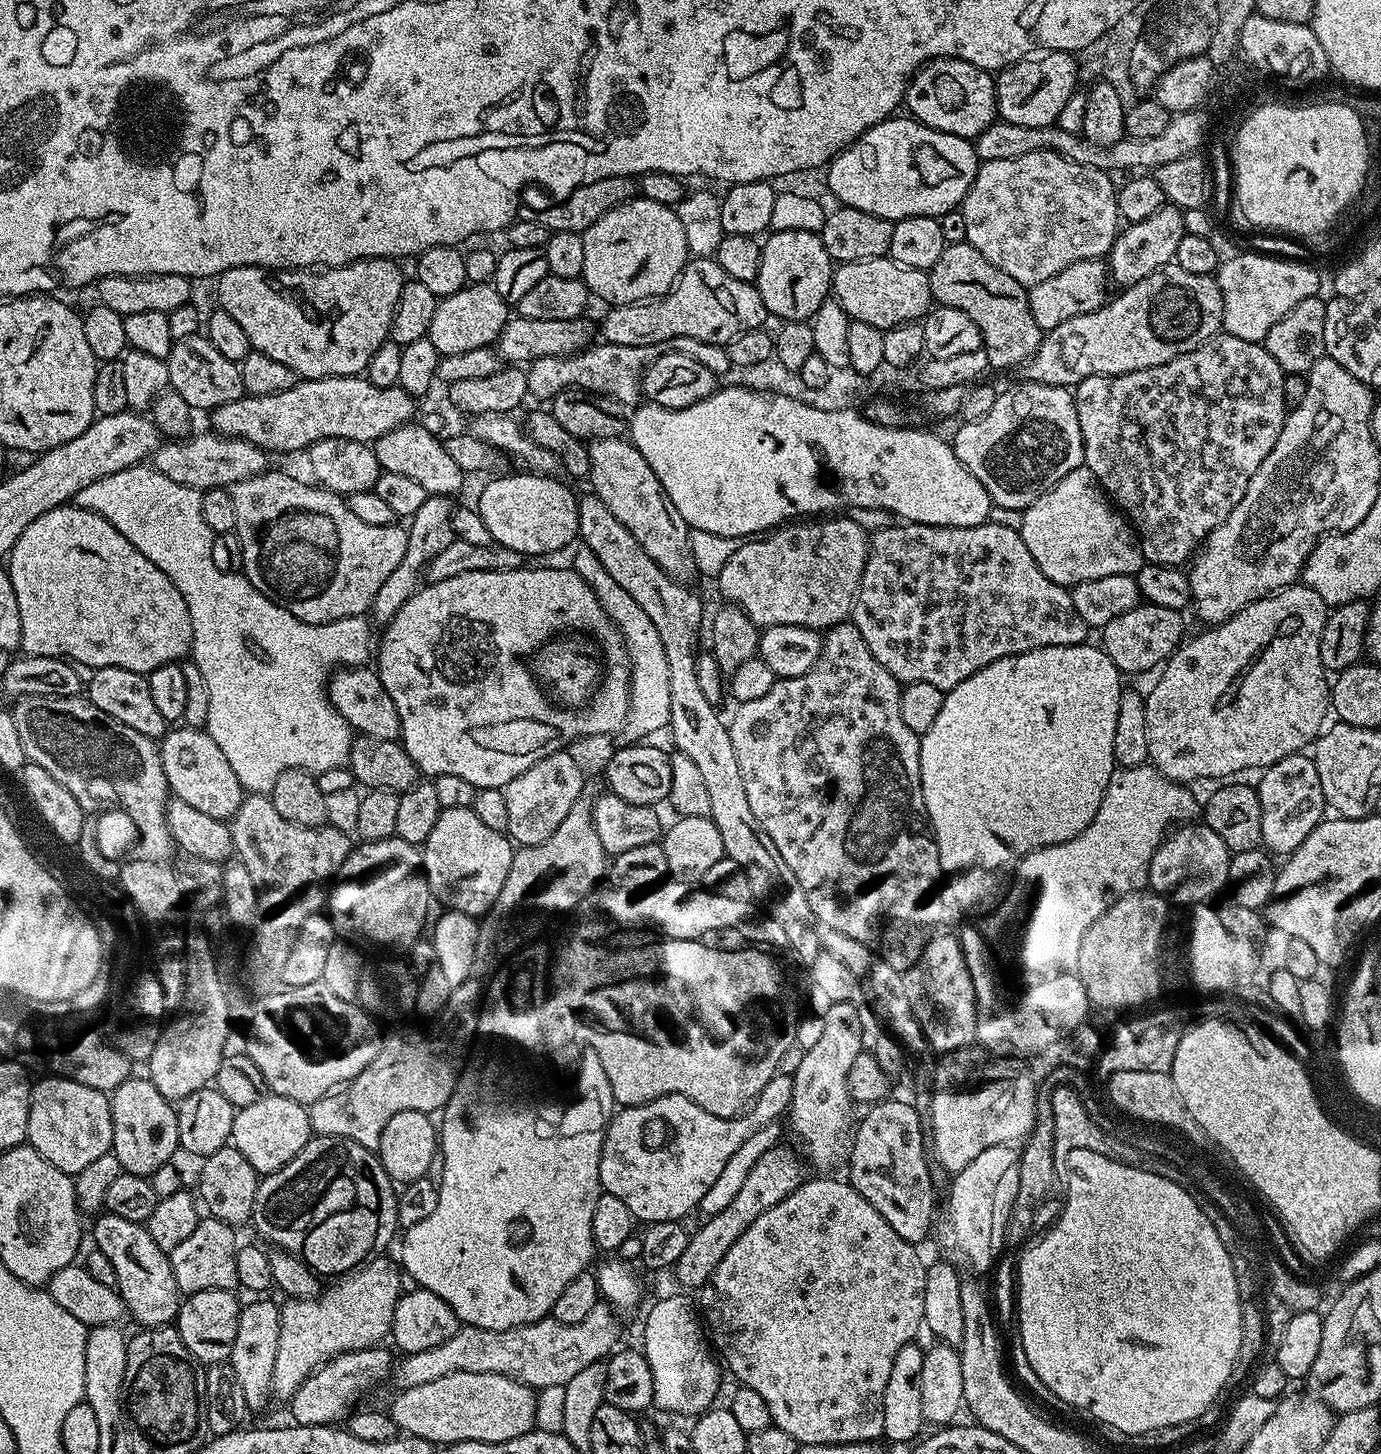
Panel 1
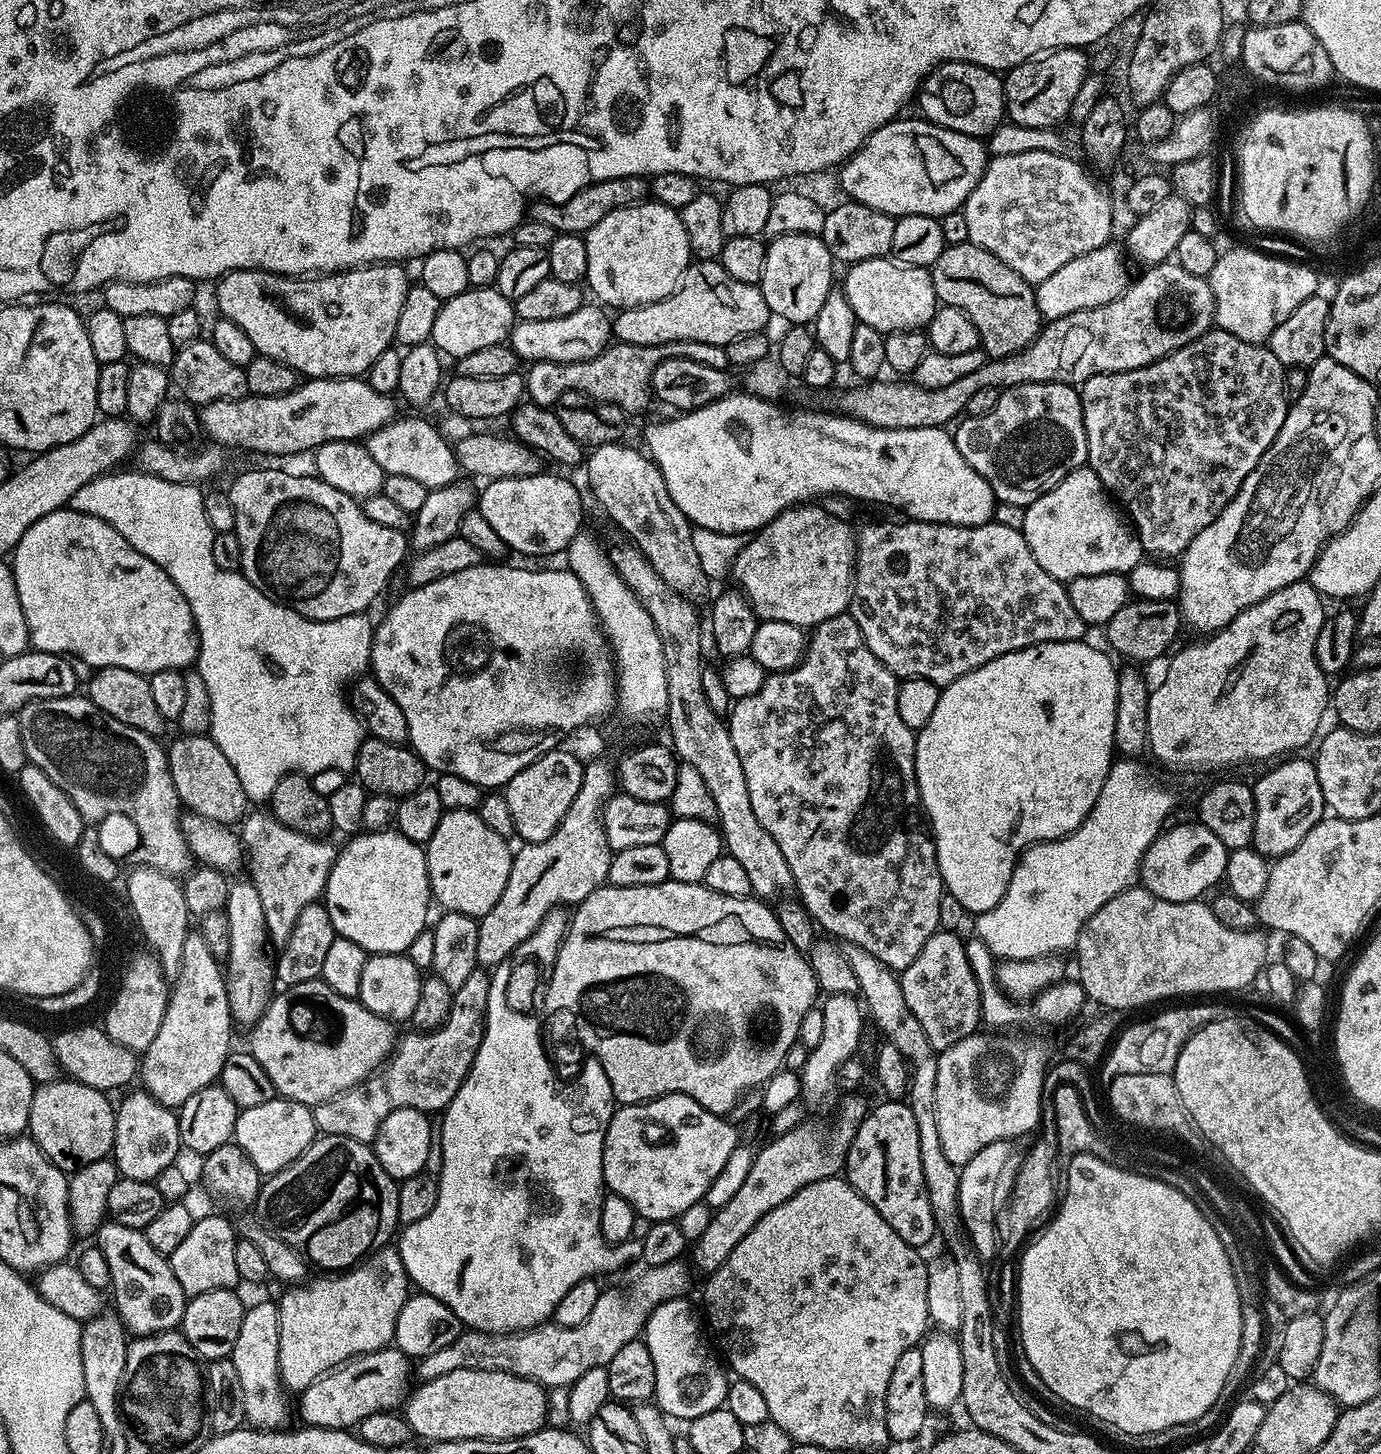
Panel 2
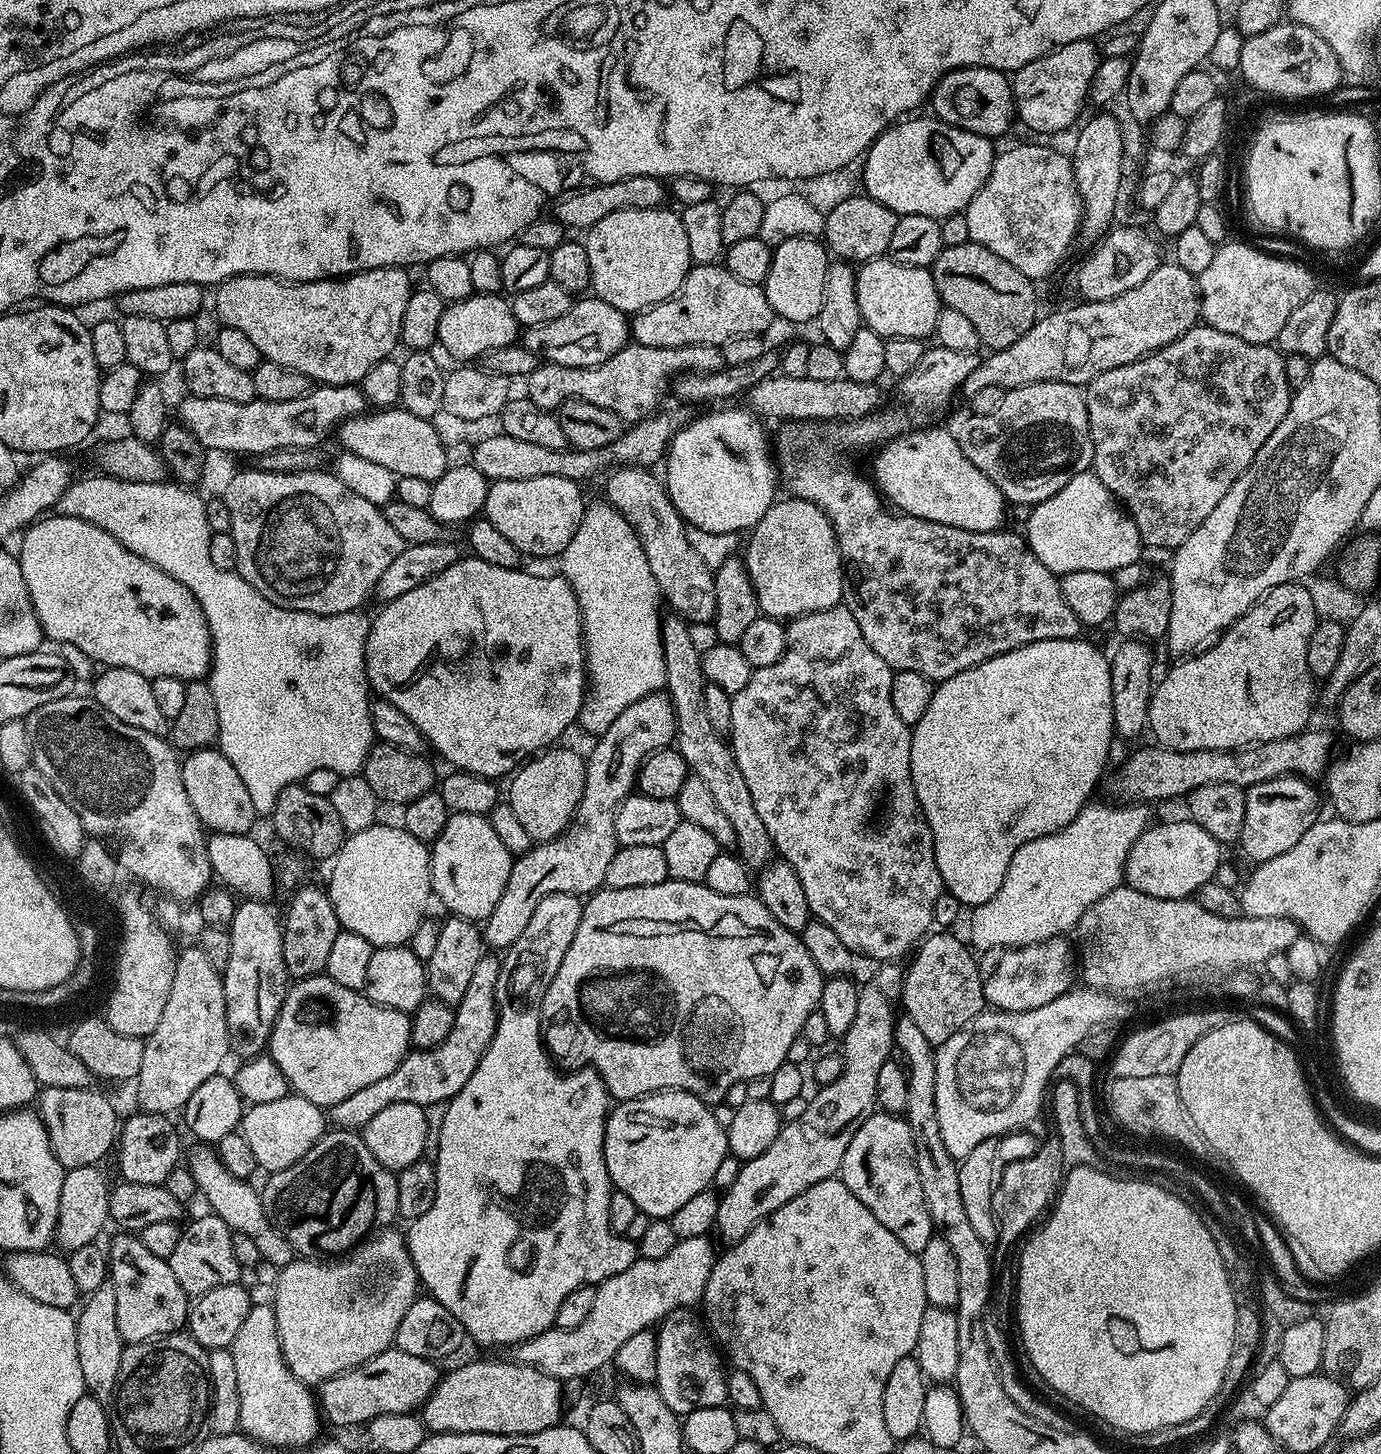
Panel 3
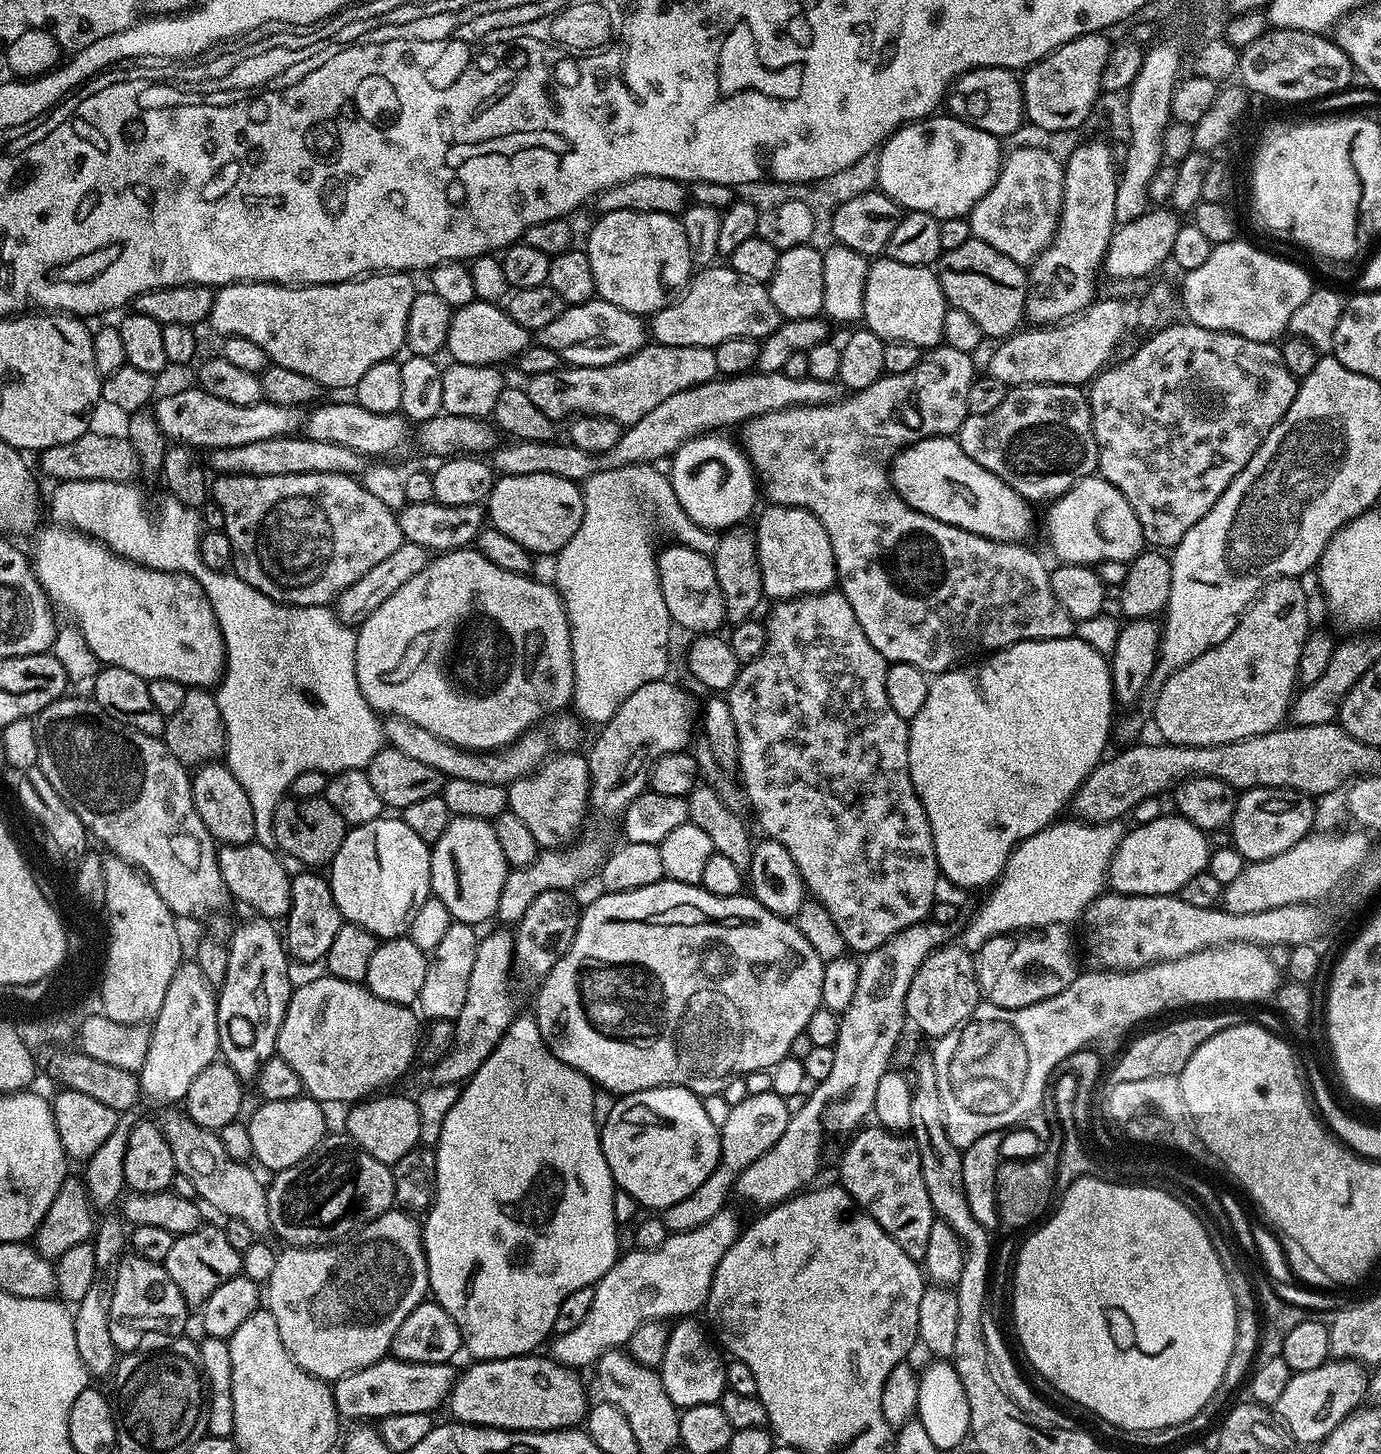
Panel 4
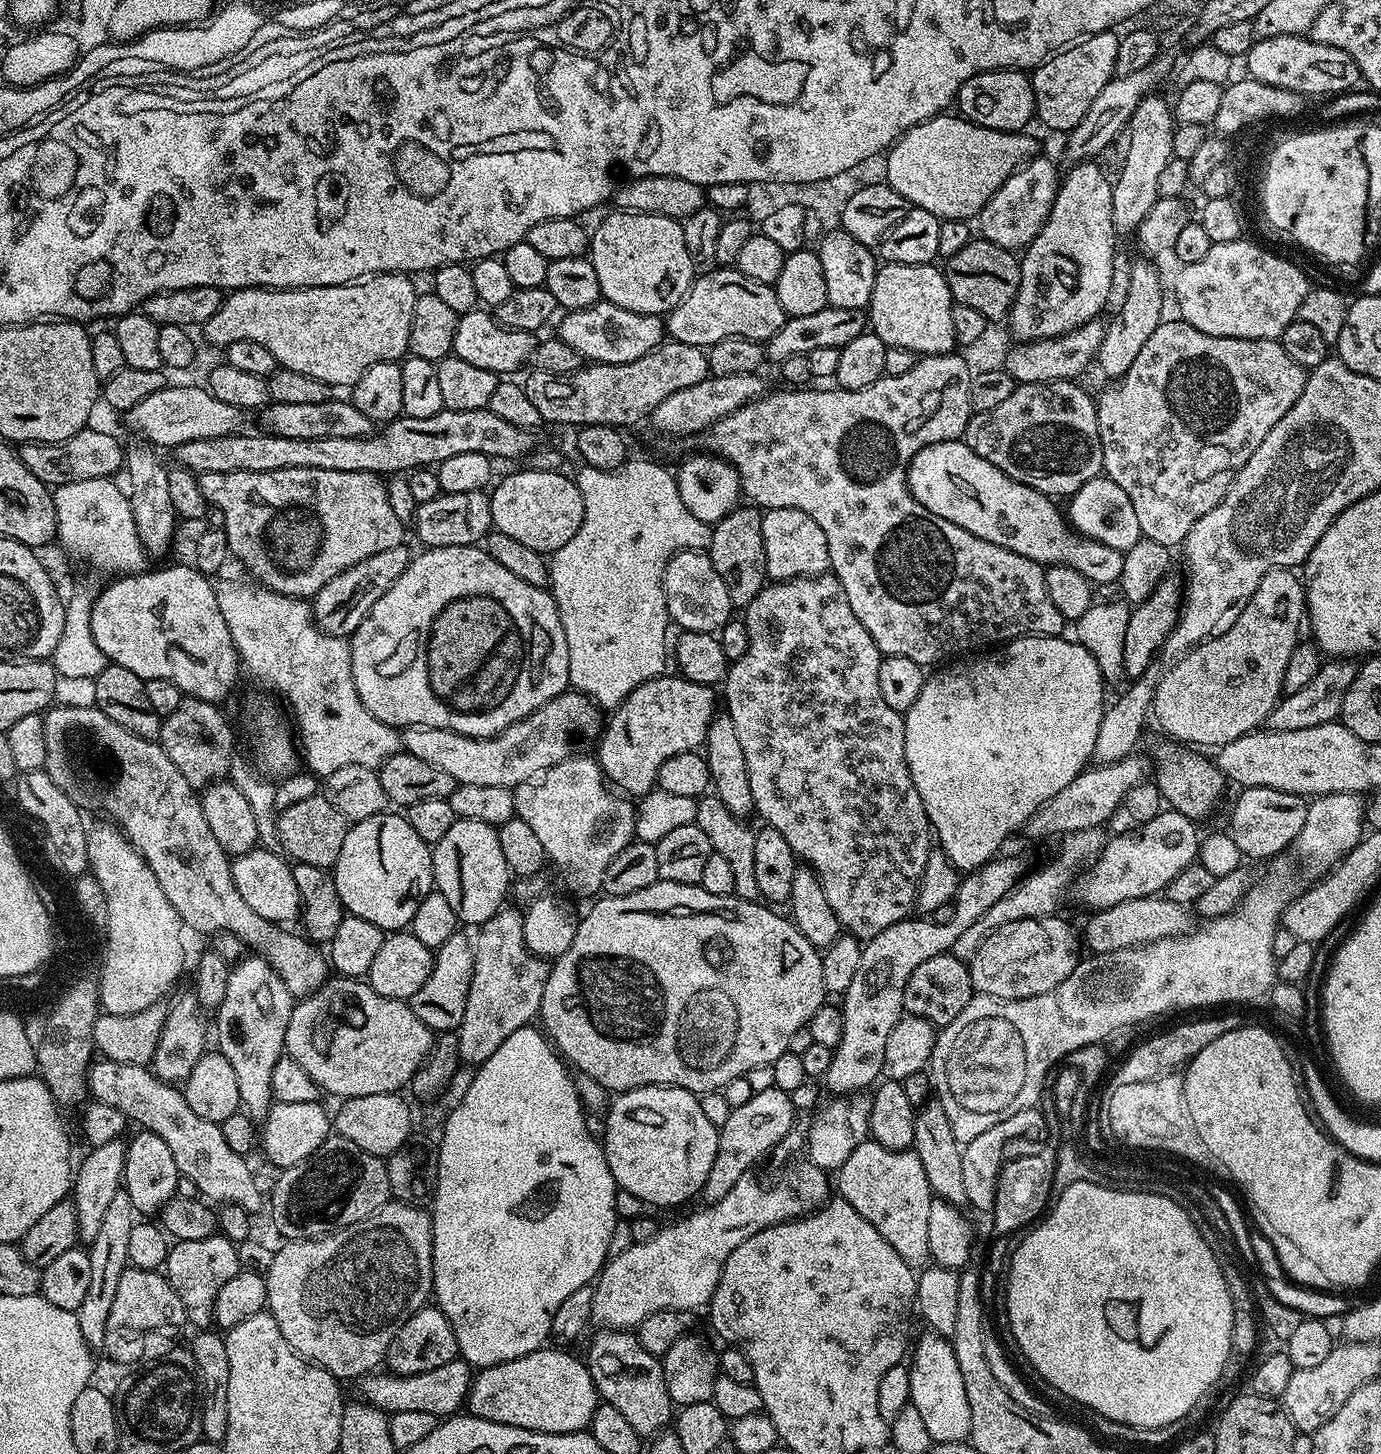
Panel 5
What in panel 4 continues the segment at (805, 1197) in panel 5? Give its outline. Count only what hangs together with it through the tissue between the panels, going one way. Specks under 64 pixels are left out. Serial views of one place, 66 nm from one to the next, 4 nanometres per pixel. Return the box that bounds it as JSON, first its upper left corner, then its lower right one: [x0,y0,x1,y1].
[551,1210,742,1370]

